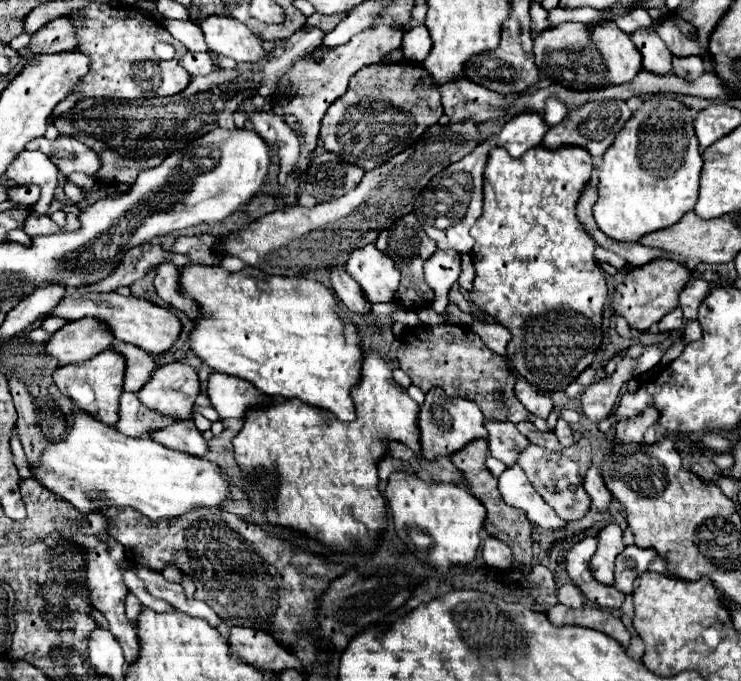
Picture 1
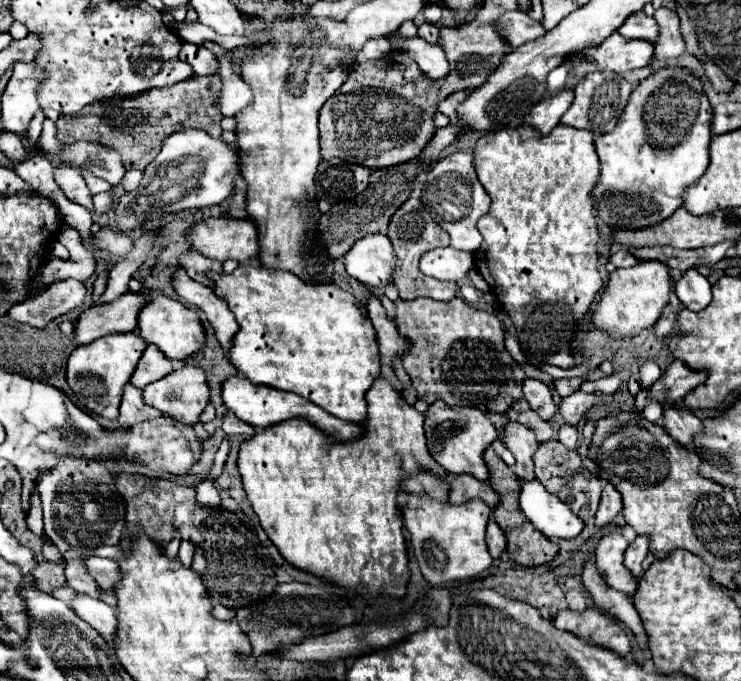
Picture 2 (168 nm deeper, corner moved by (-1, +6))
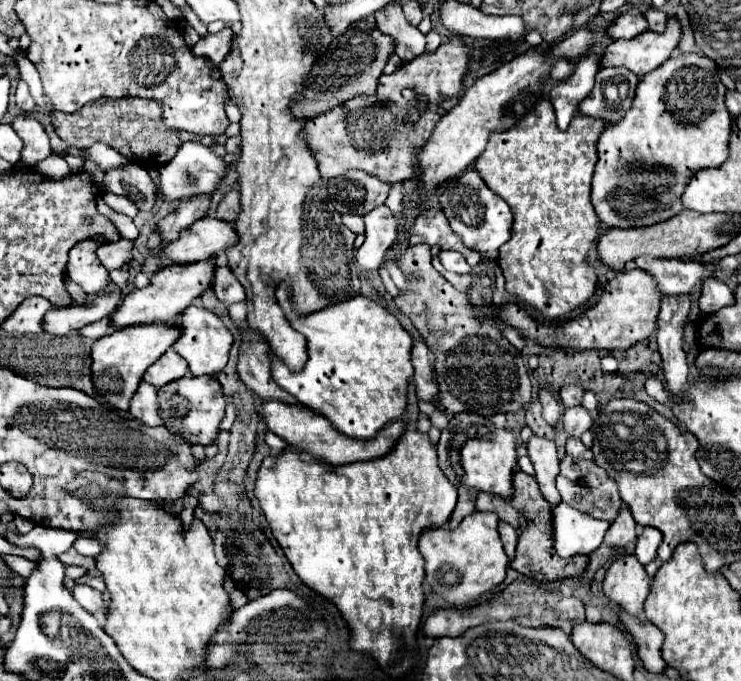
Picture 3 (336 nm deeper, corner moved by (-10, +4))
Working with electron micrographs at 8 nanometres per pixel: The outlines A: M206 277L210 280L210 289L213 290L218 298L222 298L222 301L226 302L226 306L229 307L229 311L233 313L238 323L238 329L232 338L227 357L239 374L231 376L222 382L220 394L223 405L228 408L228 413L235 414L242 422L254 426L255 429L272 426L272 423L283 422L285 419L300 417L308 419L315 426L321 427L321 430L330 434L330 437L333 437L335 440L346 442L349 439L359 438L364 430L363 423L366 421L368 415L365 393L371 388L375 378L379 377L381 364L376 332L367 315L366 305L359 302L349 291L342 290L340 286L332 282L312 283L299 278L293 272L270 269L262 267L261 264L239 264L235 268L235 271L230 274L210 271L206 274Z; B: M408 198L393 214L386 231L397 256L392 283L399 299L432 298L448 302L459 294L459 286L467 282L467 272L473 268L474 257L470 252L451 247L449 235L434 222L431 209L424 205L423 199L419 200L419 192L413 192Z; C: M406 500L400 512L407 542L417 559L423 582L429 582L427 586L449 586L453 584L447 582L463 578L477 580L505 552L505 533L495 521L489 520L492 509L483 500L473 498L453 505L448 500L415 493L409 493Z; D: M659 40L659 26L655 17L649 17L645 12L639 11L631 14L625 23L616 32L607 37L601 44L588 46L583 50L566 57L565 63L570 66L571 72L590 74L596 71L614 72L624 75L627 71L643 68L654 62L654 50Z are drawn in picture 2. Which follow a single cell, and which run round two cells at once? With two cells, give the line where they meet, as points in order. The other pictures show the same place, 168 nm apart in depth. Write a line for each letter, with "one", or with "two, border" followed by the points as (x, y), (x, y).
A: two, border (239, 374), (255, 383), (294, 392), (319, 405), (328, 413), (347, 421), (362, 424)
B: two, border (450, 245), (427, 251), (419, 259), (418, 268), (427, 276), (453, 281), (458, 286)
C: two, border (490, 520), (485, 527), (485, 543), (487, 551), (494, 561)
D: two, border (616, 31), (629, 38), (641, 38), (650, 41), (654, 45)

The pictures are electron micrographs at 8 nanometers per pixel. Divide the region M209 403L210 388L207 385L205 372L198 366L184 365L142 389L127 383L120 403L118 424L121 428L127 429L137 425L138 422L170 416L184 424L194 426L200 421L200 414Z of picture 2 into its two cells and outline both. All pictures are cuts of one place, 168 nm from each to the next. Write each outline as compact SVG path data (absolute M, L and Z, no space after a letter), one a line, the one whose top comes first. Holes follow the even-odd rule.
M184 365L179 370L172 370L170 374L142 388L142 397L147 406L159 410L165 416L194 426L200 421L200 414L204 408L210 403L210 388L202 368Z
M127 383L124 386L124 394L120 403L120 414L118 416L118 424L123 429L137 425L138 422L145 420L155 420L162 416L159 410L147 406L143 401L142 389Z

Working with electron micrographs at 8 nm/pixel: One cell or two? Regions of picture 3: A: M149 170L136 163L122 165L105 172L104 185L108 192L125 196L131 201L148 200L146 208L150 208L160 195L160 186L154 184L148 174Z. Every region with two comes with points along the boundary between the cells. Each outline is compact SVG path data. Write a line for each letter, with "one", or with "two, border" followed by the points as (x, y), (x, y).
A: one

